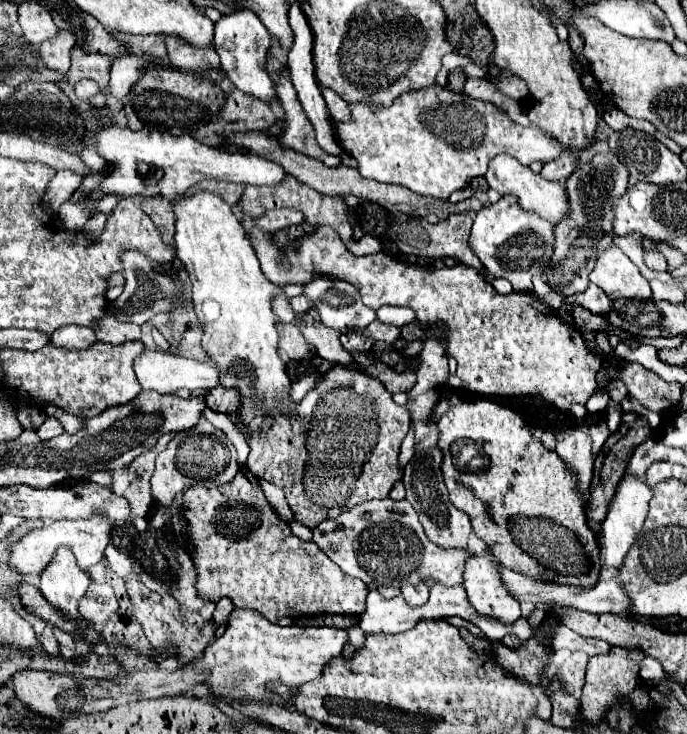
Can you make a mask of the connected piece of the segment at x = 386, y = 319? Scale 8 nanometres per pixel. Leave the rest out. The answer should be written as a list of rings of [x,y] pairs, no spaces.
[[[385,305],[385,307],[377,309],[377,319],[381,323],[389,323],[389,325],[395,325],[395,327],[403,327],[403,325],[409,325],[411,321],[415,321],[415,313],[411,309],[405,309],[405,307]]]

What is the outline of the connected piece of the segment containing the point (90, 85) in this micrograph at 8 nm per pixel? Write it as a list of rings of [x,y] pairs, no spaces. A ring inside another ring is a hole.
[[[79,81],[77,85],[75,85],[75,93],[77,93],[77,97],[79,99],[89,99],[89,97],[93,97],[93,95],[97,95],[101,89],[97,87],[97,83],[93,83],[93,81]]]

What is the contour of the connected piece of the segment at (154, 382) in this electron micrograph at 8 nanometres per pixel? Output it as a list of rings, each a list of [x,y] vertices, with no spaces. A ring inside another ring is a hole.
[[[145,349],[133,363],[137,381],[143,391],[157,391],[163,395],[171,395],[177,389],[189,389],[189,391],[199,391],[205,387],[215,387],[219,379],[219,371],[209,363],[209,361],[195,361],[195,359],[185,359],[177,357],[173,353],[163,353],[163,351],[149,351]]]

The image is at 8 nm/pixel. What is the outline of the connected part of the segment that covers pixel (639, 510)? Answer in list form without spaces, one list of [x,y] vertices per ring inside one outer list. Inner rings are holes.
[[[625,475],[621,479],[621,485],[617,487],[617,493],[603,521],[603,533],[601,533],[601,551],[603,551],[603,561],[607,567],[619,569],[621,563],[625,563],[625,555],[629,553],[629,547],[633,547],[633,543],[637,541],[637,531],[641,531],[645,523],[645,515],[649,513],[651,495],[653,491],[649,491],[643,479],[637,479],[633,475]]]

